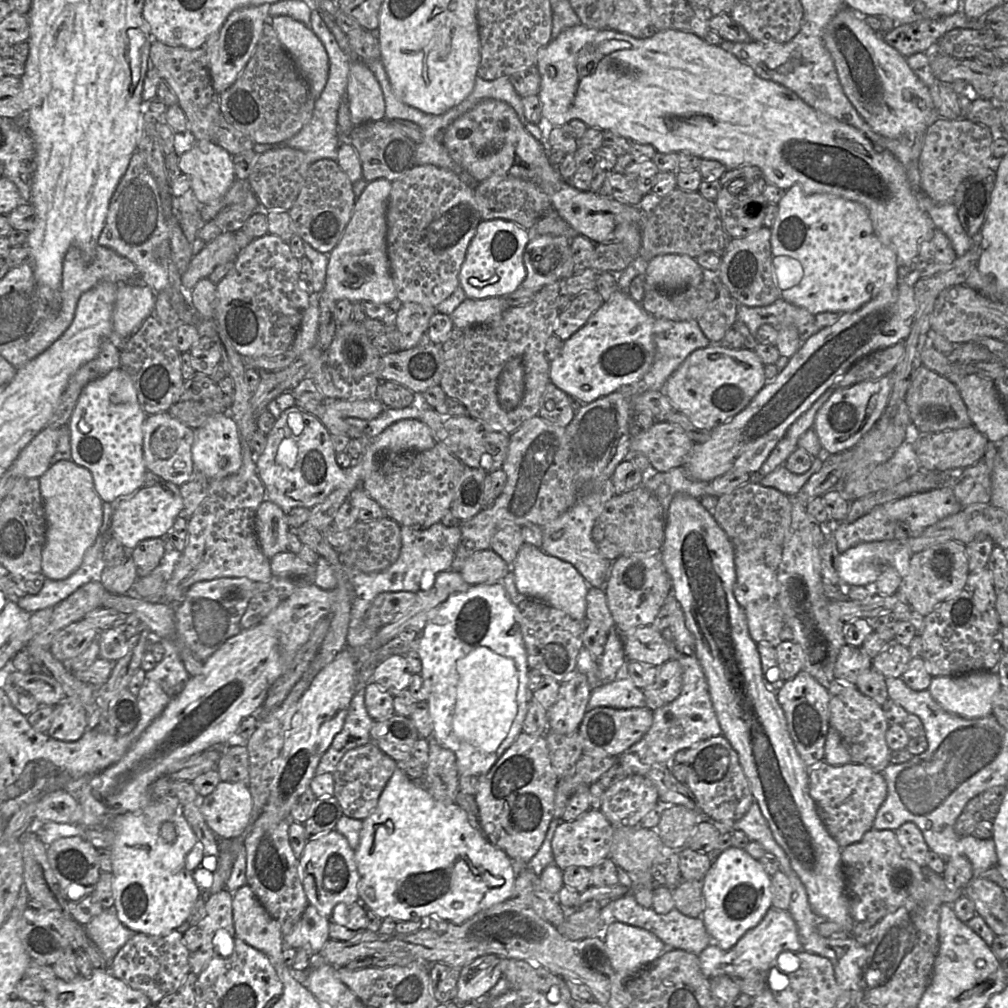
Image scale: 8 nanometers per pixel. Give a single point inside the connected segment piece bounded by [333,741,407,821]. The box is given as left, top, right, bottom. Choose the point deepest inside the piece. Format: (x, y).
(362, 773)

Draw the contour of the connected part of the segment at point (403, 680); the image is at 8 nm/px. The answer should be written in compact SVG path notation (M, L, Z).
M393 654L375 665L372 681L386 692L395 695L409 687L412 675L406 656Z

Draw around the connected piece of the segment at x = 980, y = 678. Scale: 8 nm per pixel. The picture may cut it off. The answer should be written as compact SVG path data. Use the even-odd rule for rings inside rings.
M974 671L932 677L928 691L947 712L976 719L992 714L993 697L1001 689L996 671Z

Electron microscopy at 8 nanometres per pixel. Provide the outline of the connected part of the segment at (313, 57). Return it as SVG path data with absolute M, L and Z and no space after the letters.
M289 16L269 18L277 37L317 100L329 73L327 52L310 27Z

